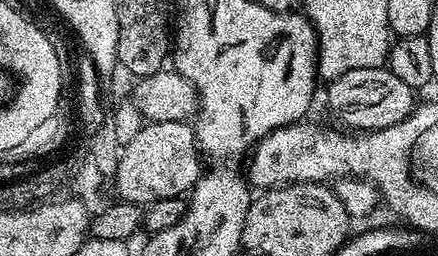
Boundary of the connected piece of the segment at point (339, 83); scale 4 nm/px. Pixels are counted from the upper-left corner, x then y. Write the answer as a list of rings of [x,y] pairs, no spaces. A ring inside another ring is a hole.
[[[362,67],[360,70],[346,71],[332,81],[329,81],[328,104],[331,110],[346,124],[354,127],[351,129],[359,131],[374,131],[384,129],[388,126],[399,124],[411,115],[416,107],[415,89],[405,85],[396,74],[392,74],[389,67]]]

